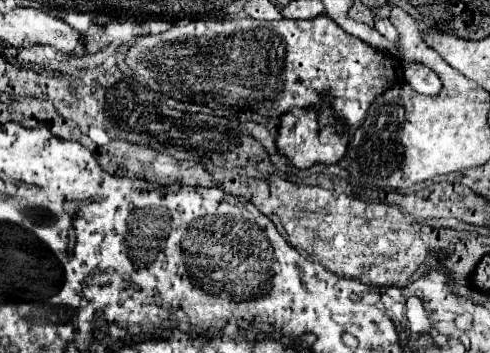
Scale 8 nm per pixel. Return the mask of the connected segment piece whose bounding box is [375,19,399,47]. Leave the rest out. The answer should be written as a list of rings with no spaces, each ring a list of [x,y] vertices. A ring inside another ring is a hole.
[[[389,19],[375,21],[375,29],[377,29],[383,37],[387,37],[391,43],[395,43],[395,45],[399,47],[399,33],[397,33],[397,29],[391,25],[391,21],[389,21]]]

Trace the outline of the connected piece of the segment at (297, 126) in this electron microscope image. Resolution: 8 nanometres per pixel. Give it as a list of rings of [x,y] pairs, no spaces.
[[[293,107],[291,111],[287,111],[281,117],[277,147],[281,149],[283,155],[287,155],[291,159],[291,163],[295,167],[307,169],[313,163],[325,163],[325,165],[337,163],[345,155],[345,151],[347,151],[349,135],[351,135],[351,131],[337,133],[333,125],[319,127],[319,113],[317,113],[315,107]]]

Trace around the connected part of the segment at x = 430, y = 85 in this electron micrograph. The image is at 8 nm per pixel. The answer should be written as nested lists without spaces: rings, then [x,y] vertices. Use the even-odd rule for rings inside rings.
[[[403,61],[403,79],[423,95],[435,95],[439,93],[441,79],[431,71],[427,65],[417,61]]]

